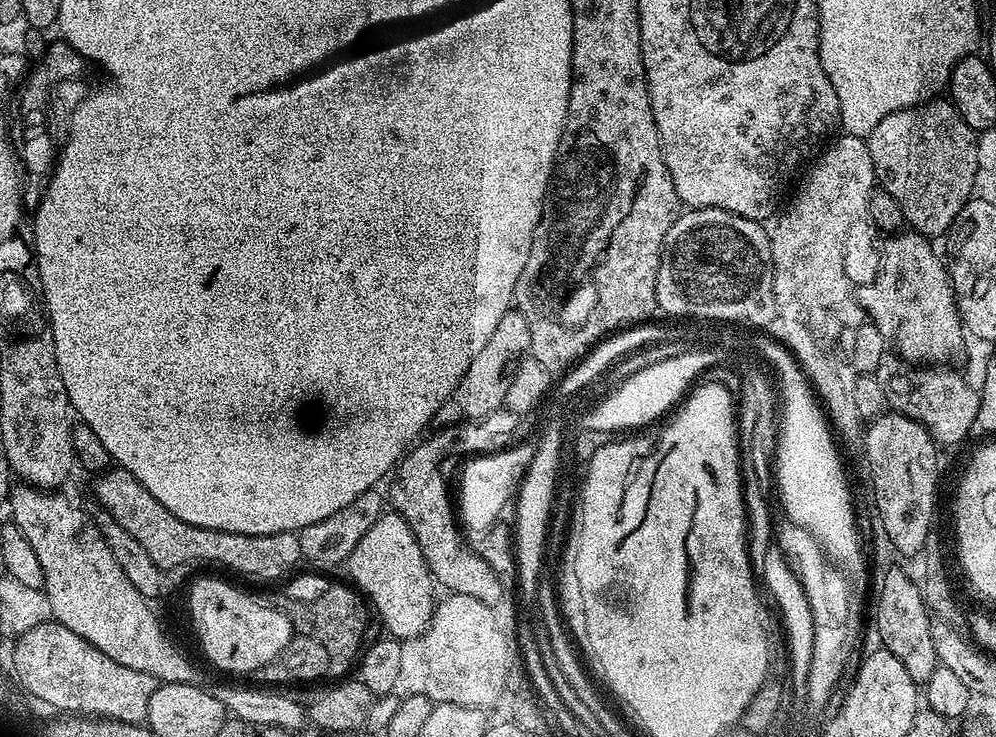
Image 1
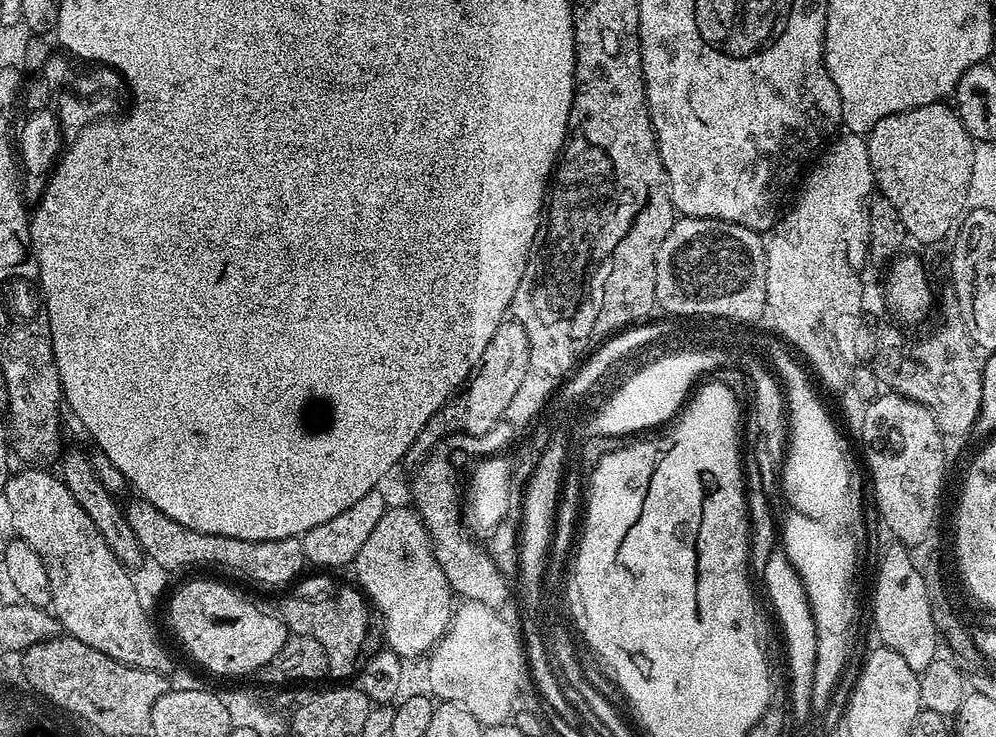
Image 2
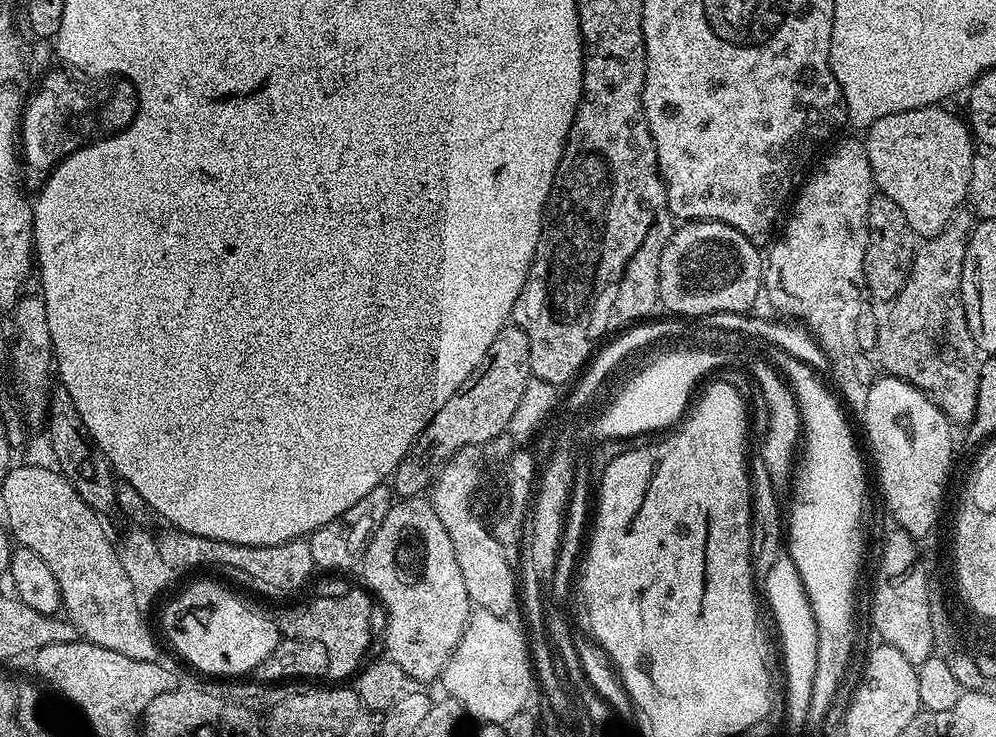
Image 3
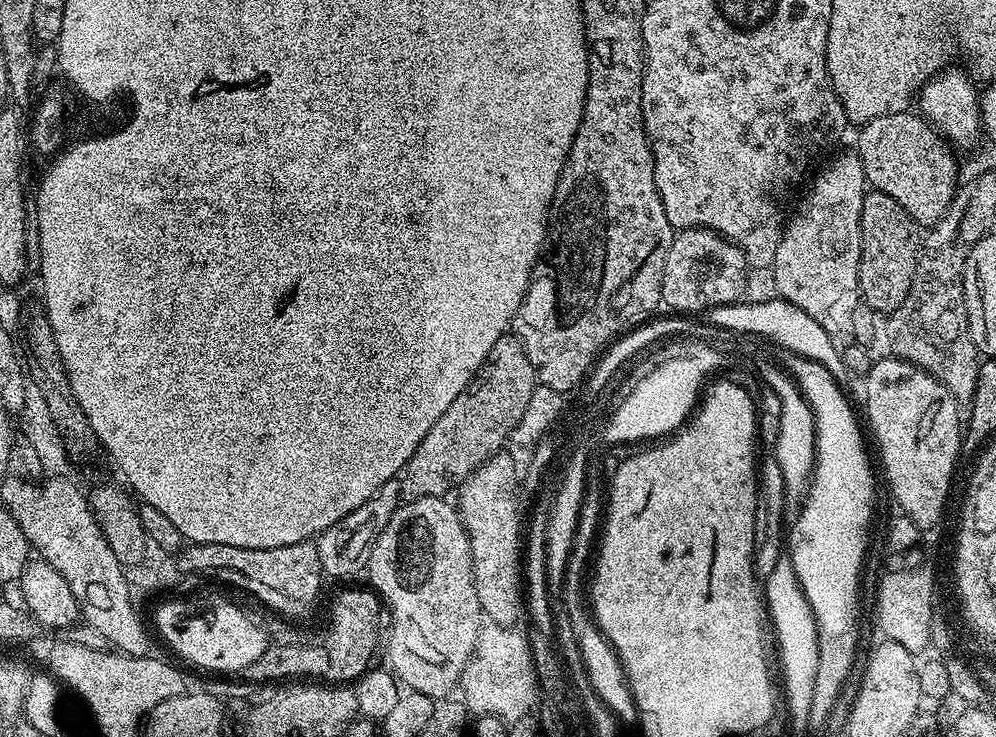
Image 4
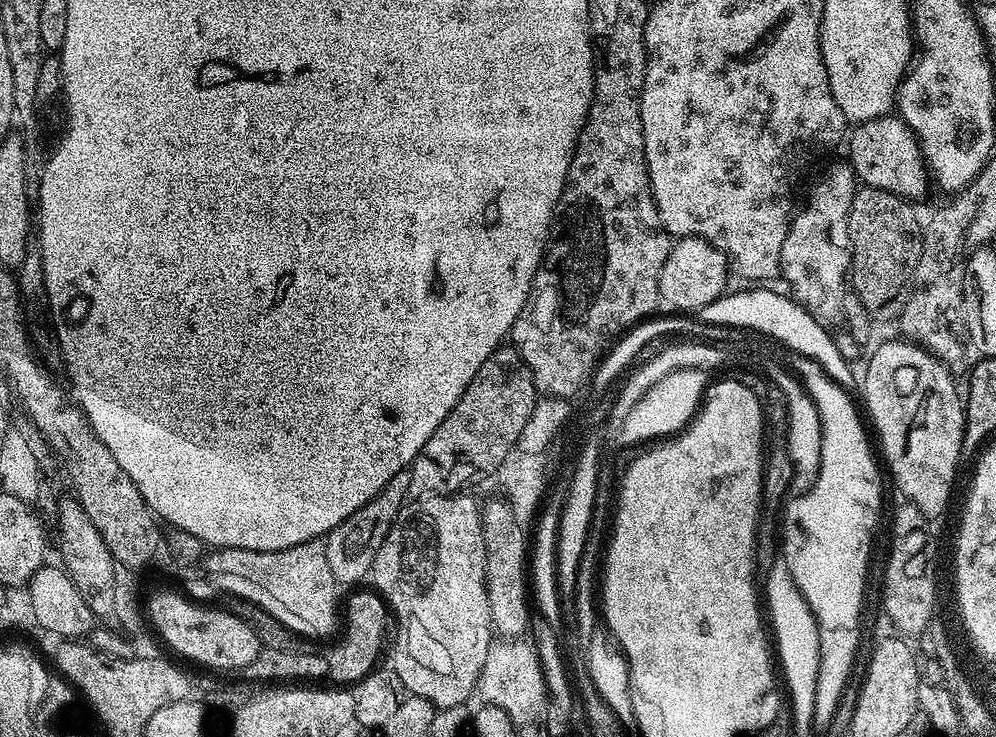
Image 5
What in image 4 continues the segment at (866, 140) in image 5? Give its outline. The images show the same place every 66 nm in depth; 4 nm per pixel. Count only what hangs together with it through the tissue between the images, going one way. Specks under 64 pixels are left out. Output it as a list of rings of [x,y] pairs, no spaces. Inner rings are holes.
[[[915,111],[886,114],[859,129],[854,151],[862,162],[869,185],[890,194],[917,226],[937,224],[956,197],[956,156],[947,140]]]

